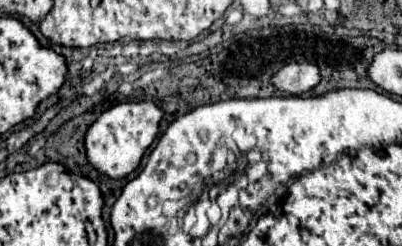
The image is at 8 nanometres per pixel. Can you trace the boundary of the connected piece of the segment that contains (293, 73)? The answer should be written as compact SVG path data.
M288 63L272 77L274 87L290 95L308 93L320 81L322 81L322 73L320 67L314 63Z

